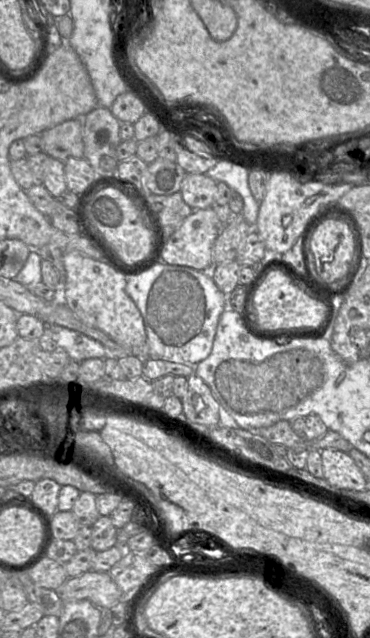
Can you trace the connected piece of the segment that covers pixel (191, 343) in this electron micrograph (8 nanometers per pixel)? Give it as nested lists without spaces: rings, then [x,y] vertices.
[[[159,261],[145,272],[127,277],[125,291],[142,315],[149,358],[197,366],[211,354],[220,317],[227,308],[227,296],[215,284],[210,271]]]

